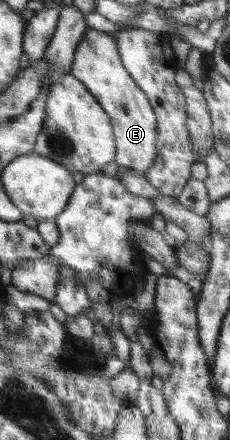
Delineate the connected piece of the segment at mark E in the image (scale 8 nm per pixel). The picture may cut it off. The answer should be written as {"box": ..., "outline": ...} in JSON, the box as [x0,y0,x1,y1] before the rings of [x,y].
{"box":[71,27,157,175],"outline":[[[87,27],[75,50],[71,74],[95,97],[105,113],[111,118],[115,136],[116,157],[120,167],[133,167],[146,175],[156,159],[157,134],[156,115],[146,93],[137,86],[131,74],[125,70],[117,51],[115,35]]]}

